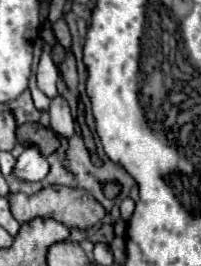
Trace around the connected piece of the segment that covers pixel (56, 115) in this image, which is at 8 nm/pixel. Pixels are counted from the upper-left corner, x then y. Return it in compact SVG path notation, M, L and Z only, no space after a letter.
M56 97L52 99L48 113L50 113L50 127L54 129L54 133L70 139L74 135L74 119L70 115L68 103L62 97Z

